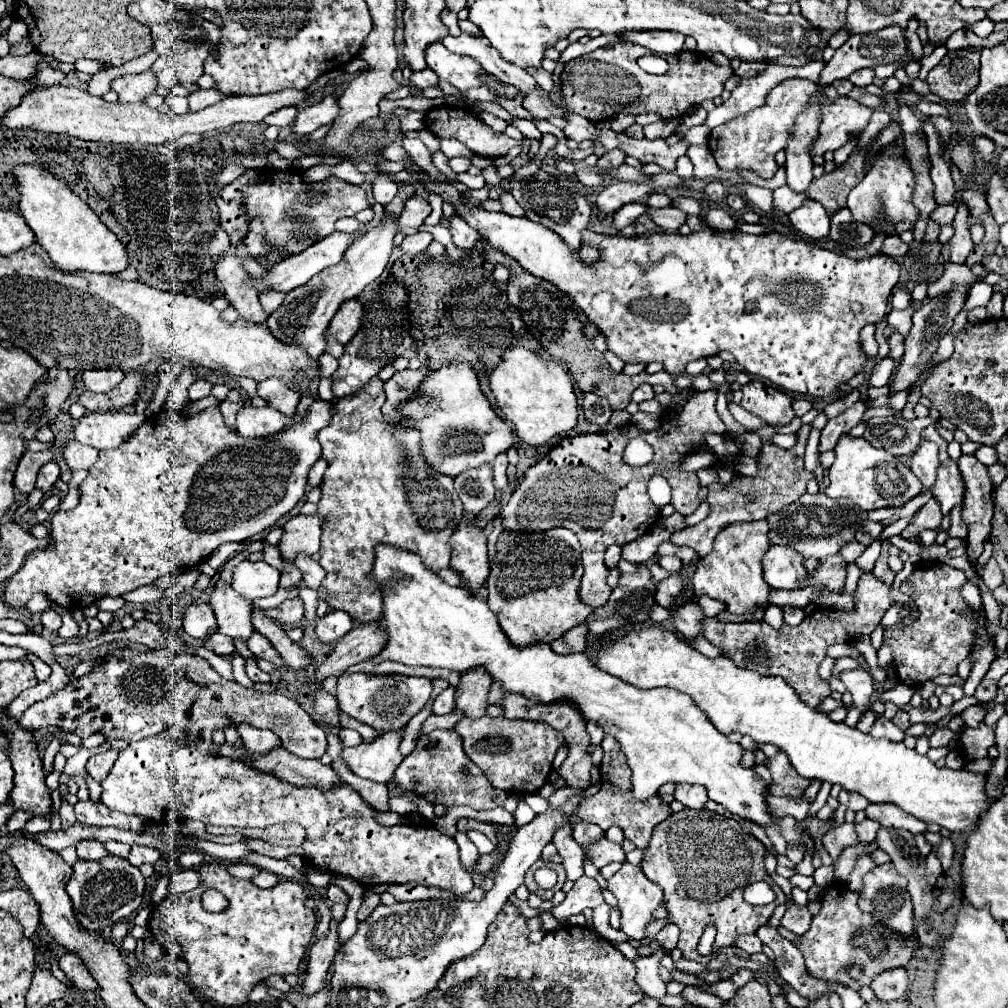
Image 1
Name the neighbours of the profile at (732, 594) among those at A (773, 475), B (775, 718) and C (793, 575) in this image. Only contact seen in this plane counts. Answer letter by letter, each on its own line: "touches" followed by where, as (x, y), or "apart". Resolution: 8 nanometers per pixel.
A: touches (727, 525)
B: apart
C: touches (762, 570)

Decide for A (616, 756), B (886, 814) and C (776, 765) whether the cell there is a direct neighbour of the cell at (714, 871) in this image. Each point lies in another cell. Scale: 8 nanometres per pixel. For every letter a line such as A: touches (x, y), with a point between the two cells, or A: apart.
A: touches (658, 824)
B: apart
C: apart

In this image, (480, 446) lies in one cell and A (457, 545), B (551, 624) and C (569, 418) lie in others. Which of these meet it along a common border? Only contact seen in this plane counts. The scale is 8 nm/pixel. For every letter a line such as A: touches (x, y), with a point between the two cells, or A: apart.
A: apart
B: apart
C: touches (511, 426)

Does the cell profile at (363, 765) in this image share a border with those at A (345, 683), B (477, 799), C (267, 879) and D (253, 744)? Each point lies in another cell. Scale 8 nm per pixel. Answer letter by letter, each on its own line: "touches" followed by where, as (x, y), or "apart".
A: touches (389, 730)
B: touches (397, 767)
C: apart
D: apart

